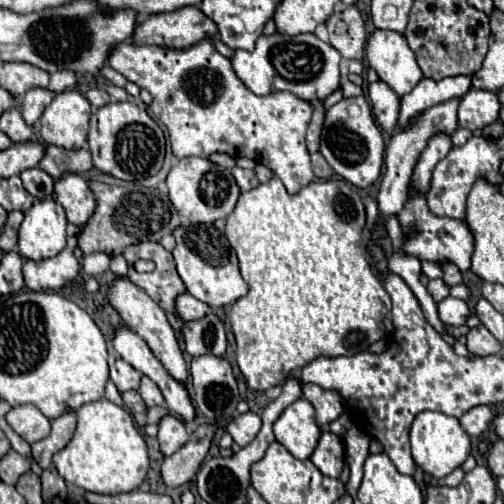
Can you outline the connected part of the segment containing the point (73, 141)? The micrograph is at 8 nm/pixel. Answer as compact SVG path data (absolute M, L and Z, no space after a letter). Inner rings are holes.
M79 91L59 93L39 119L39 135L61 149L81 149L89 133L91 105Z

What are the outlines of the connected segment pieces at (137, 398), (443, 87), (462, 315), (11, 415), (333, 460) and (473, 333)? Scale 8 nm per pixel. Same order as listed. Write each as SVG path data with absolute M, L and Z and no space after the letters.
M125 391L125 393L123 393L123 401L125 401L125 405L127 405L127 409L129 409L131 413L147 411L147 405L143 403L143 399L141 399L141 395L139 395L137 391Z
M457 75L453 79L421 79L411 93L403 97L403 109L399 115L399 127L401 123L409 123L413 115L427 111L429 107L443 103L453 97L461 97L471 89L471 79L473 75Z
M445 297L439 305L439 319L445 323L445 325L451 325L451 327L459 327L459 325L465 325L467 317L469 317L469 307L463 299L455 299L455 297Z
M19 405L19 407L13 407L5 415L5 419L15 429L15 433L19 433L27 443L41 441L51 431L49 419L35 405Z
M323 429L319 443L311 455L315 467L327 477L339 477L345 465L345 447L339 435L333 435L329 429Z
M477 325L467 333L467 349L471 355L477 357L487 357L487 355L497 355L501 353L499 341L485 329L485 325Z

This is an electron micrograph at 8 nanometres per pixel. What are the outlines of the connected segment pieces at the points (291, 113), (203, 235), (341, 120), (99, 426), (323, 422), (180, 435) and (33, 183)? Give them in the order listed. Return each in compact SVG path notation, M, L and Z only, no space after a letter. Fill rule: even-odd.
M131 39L109 51L109 67L127 81L147 89L153 97L151 111L165 123L171 149L177 157L209 157L223 151L231 157L247 157L269 167L289 193L301 191L315 175L305 147L305 131L313 115L309 101L289 91L259 97L241 83L227 57L211 41L201 41L185 51L151 45L135 45Z
M179 225L173 235L177 241L173 249L177 271L193 297L211 307L225 307L233 305L249 291L239 273L239 261L233 247L229 245L227 237L213 225Z
M363 95L353 99L341 99L337 105L327 109L319 151L335 169L335 173L341 175L345 181L363 189L375 183L375 179L381 175L385 143L379 127L375 125L371 107Z
M99 399L77 411L75 435L61 451L53 455L53 463L67 483L73 483L85 491L115 495L139 489L147 477L149 455L145 439L133 425L129 411L107 399Z
M305 383L303 397L315 407L315 421L319 427L327 427L345 411L345 403L341 395L337 395L337 391L327 391L319 385Z
M165 415L159 423L159 433L157 433L157 439L159 439L159 445L161 445L161 453L165 457L173 455L179 447L185 445L185 441L189 439L187 431L185 431L185 425L173 417L173 415Z
M33 167L29 171L23 171L21 173L21 181L23 181L23 187L35 197L35 199L47 199L53 195L53 179L51 175L47 175L43 169L39 167Z

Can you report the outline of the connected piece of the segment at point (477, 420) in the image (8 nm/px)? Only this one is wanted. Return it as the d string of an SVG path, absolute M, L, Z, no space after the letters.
M479 405L479 407L473 407L471 411L467 411L467 413L459 419L459 423L461 423L461 427L463 427L471 437L479 437L483 431L487 431L491 419L493 419L491 407Z

